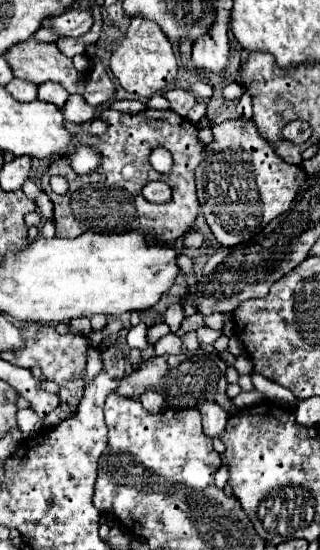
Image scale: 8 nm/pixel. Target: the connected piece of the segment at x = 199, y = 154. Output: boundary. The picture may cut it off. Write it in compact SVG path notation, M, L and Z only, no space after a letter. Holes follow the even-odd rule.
M111 108L101 110L99 118L107 124L107 132L93 136L87 132L75 134L77 142L83 146L93 146L101 154L101 166L93 174L77 174L69 166L69 158L57 158L49 170L41 176L41 188L55 204L55 226L57 236L75 238L87 230L91 232L129 232L129 230L149 230L151 226L161 226L169 218L187 218L189 228L193 226L199 202L195 194L193 170L205 158L205 146L197 140L197 128L187 118L173 114L173 110L149 110L145 108L139 114L123 114ZM161 146L173 156L171 174L159 174L153 170L149 156ZM137 170L137 172L133 172ZM53 174L65 176L69 180L69 192L59 196L51 190L49 178ZM151 180L163 180L173 190L171 202L151 204L143 198L141 190ZM197 204L197 206L195 206Z

